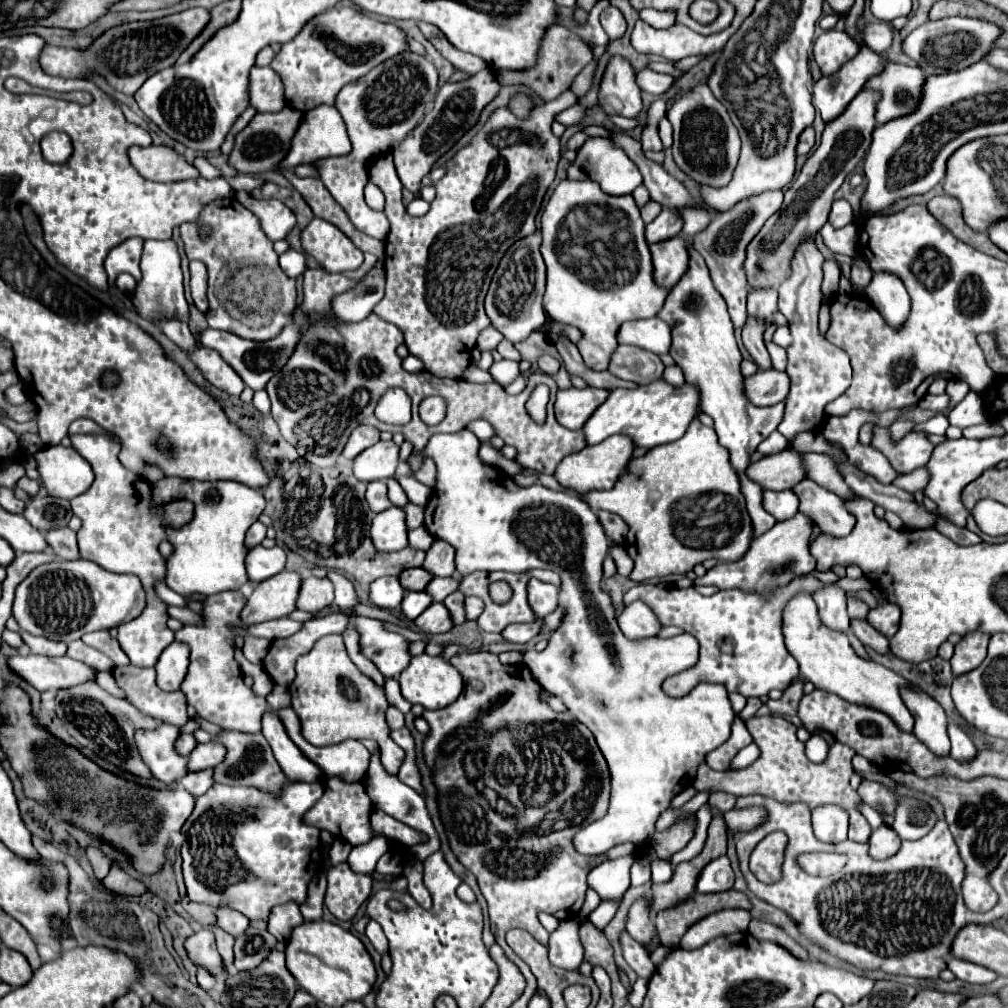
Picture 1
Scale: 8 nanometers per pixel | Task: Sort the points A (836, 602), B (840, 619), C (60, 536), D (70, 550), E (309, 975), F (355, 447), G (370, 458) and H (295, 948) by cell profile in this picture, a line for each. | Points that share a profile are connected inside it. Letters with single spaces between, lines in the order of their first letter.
A B
C D
E H
F
G

